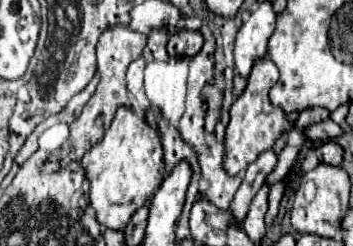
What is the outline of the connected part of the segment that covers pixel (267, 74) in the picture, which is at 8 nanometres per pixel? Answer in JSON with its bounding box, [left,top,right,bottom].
[224,55,294,175]

